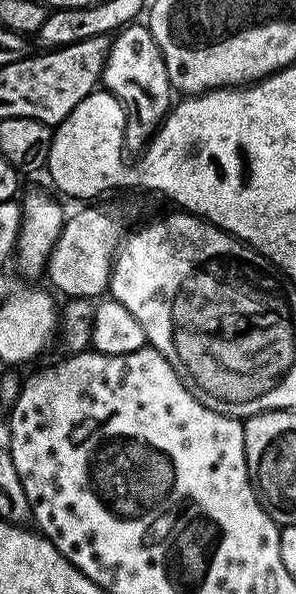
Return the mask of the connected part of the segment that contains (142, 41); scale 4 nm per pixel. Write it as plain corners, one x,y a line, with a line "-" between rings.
136,21
114,36
101,80
102,86
119,99
127,114
124,145
131,153
142,152
173,106
173,88
161,49
157,49
157,41
153,41
150,26
141,24

